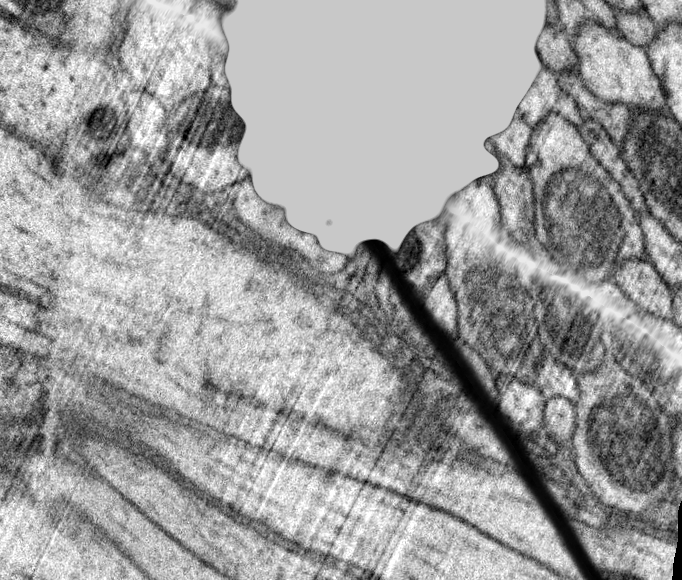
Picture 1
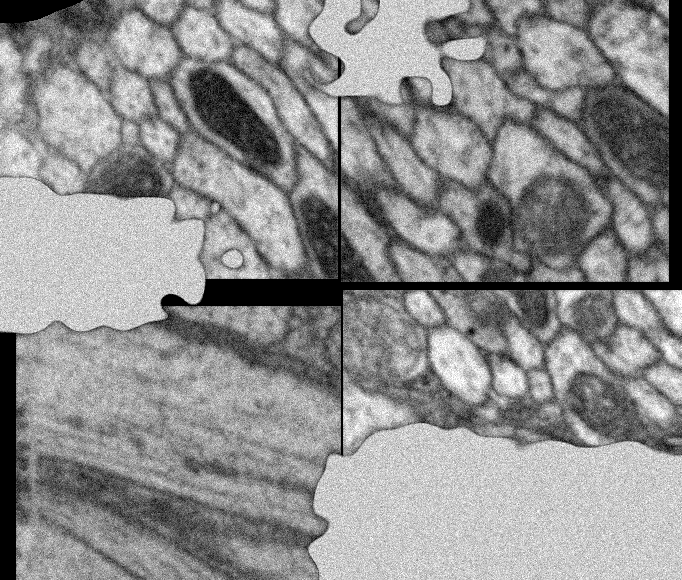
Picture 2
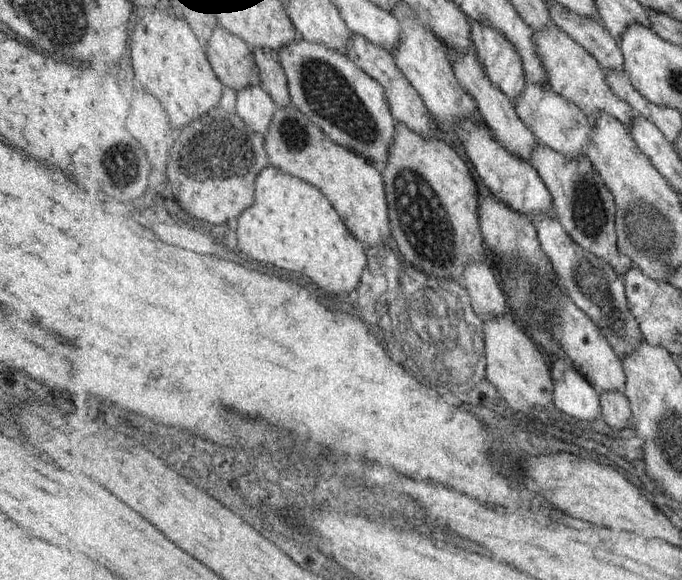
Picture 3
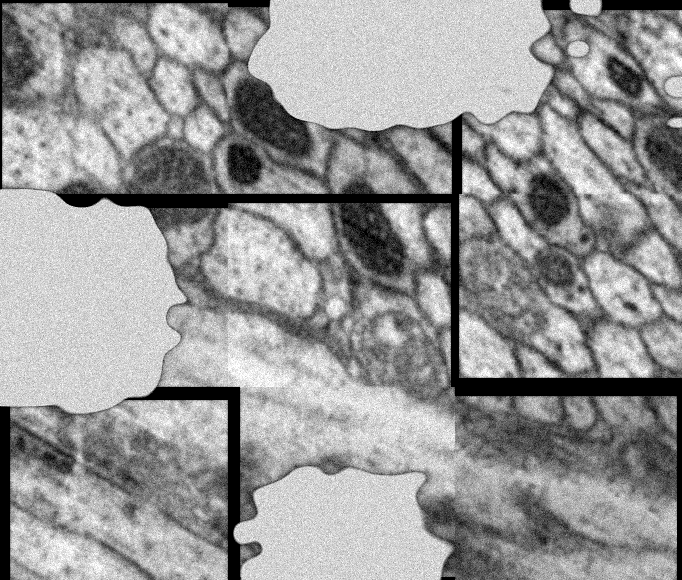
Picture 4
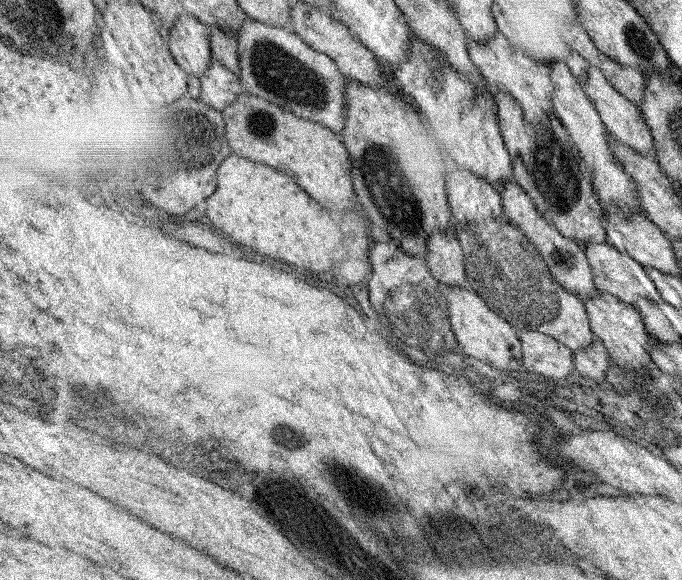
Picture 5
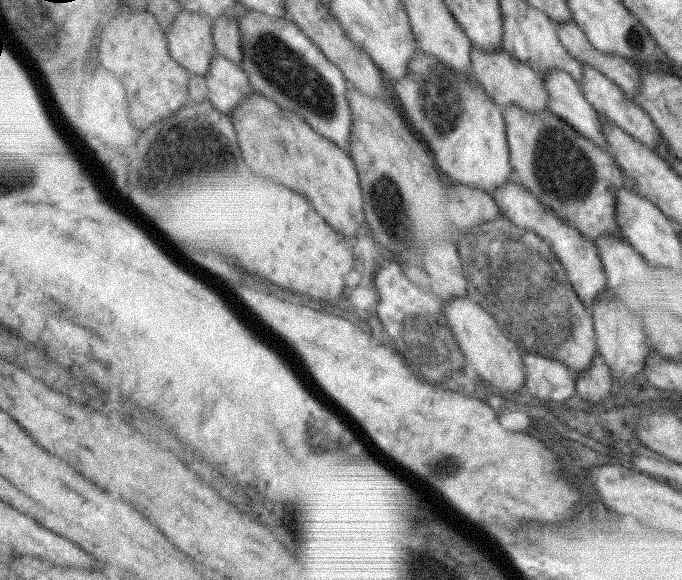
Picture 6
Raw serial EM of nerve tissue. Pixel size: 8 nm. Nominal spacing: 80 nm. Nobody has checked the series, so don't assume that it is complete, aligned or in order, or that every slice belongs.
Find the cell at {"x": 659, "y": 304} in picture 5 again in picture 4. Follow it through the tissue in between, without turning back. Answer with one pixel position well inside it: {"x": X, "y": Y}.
{"x": 676, "y": 346}

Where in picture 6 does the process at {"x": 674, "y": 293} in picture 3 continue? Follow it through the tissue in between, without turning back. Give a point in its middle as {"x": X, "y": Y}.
{"x": 628, "y": 273}

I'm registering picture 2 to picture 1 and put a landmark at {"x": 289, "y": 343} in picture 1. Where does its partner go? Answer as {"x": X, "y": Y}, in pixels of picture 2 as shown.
{"x": 258, "y": 426}

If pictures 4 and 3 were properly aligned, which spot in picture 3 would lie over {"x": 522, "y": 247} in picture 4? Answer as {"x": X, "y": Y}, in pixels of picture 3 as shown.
{"x": 558, "y": 251}

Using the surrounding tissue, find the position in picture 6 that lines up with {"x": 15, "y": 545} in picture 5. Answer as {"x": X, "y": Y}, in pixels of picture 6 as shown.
{"x": 73, "y": 568}

